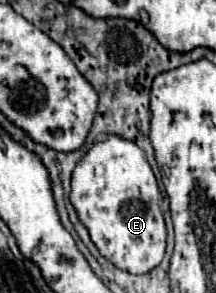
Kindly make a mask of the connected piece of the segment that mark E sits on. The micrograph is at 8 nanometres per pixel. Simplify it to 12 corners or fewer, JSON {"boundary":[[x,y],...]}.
{"boundary":[[119,136],[75,166],[71,204],[109,262],[165,256],[145,152]]}

